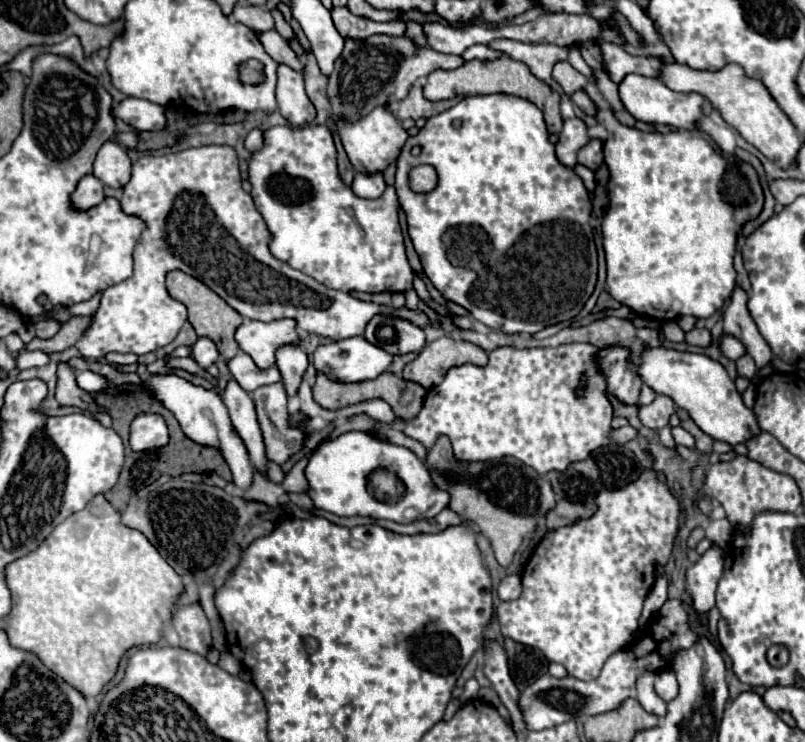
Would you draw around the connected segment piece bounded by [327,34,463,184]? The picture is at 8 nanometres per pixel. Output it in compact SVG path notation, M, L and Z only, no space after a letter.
M369 36L365 40L345 40L343 54L335 62L335 70L329 76L327 84L327 98L329 98L329 118L327 126L333 134L335 148L337 148L337 158L339 158L339 176L343 178L345 184L351 184L355 178L355 170L347 160L347 154L343 152L343 144L337 132L339 122L357 122L365 118L373 108L377 106L389 106L393 102L399 102L407 98L413 82L419 76L429 76L433 70L451 70L461 66L463 60L461 56L451 56L451 54L441 54L435 52L433 48L415 48L413 42L405 36Z

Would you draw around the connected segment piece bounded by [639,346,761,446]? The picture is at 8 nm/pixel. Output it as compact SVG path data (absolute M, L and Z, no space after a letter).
M663 346L649 348L643 352L639 372L641 378L657 394L665 394L673 398L677 406L685 408L693 418L693 422L713 440L737 446L761 434L755 412L743 404L741 394L735 390L735 382L729 378L725 368L719 362L711 360L709 356L667 350Z

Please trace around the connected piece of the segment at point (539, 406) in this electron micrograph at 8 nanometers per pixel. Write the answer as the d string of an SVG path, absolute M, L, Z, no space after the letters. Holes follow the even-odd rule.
M567 344L567 346L559 346L559 348L513 348L513 346L501 346L501 348L495 348L493 352L489 352L489 364L487 366L475 366L475 364L463 364L463 366L455 366L447 372L445 380L439 384L439 386L433 386L427 396L425 396L425 402L423 402L423 408L421 412L407 422L405 426L405 434L419 440L427 450L437 442L439 436L447 436L453 444L453 456L459 460L459 462L487 462L487 460L495 460L495 458L501 458L501 456L515 456L519 458L521 462L529 464L531 468L535 468L535 472L539 476L545 476L547 472L551 470L559 470L563 472L571 462L577 462L577 460L585 460L585 456L589 452L593 452L595 448L599 446L607 446L611 440L609 440L609 432L611 432L611 404L605 396L605 380L601 380L601 376L597 374L597 368L595 368L595 362L593 362L593 354L597 352L595 346L591 344ZM587 372L587 386L585 386L585 398L577 398L575 396L575 390L579 388L579 376Z

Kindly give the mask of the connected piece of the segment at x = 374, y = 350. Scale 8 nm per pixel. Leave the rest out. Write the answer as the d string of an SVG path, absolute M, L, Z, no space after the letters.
M353 336L345 340L337 340L325 346L319 346L315 350L315 366L317 372L325 372L329 378L339 382L361 382L361 380L373 380L381 372L385 372L391 364L393 356L373 344L369 344L363 336Z

